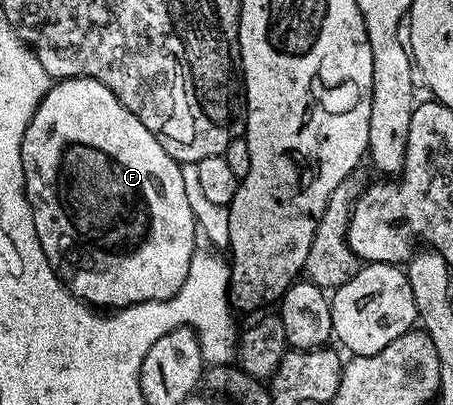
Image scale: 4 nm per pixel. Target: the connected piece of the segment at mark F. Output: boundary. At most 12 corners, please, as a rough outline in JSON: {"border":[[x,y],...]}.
{"border":[[97,78],[22,136],[57,278],[123,308],[197,253],[181,163]]}

